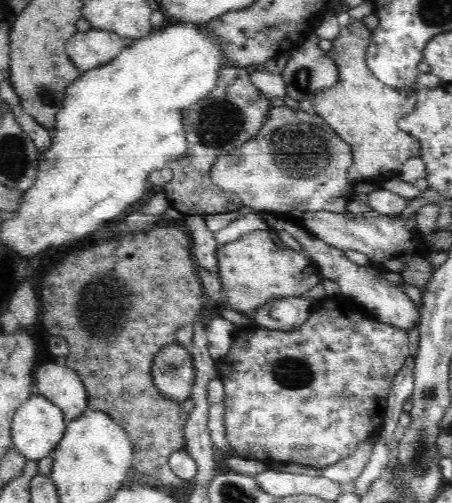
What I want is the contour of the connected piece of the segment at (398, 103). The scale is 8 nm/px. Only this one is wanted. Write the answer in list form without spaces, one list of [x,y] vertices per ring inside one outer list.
[[[351,19],[350,24],[341,29],[333,40],[331,51],[326,52],[338,67],[338,82],[316,92],[312,100],[312,111],[320,115],[351,147],[353,164],[347,176],[352,184],[374,177],[396,176],[410,158],[421,156],[417,138],[404,133],[398,126],[398,120],[416,106],[415,91],[409,88],[396,90],[380,82],[370,72],[365,58],[372,33],[360,19]]]

